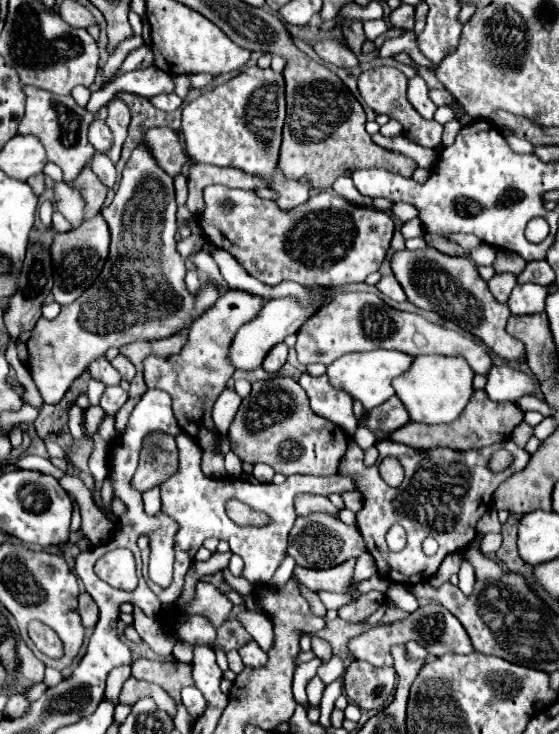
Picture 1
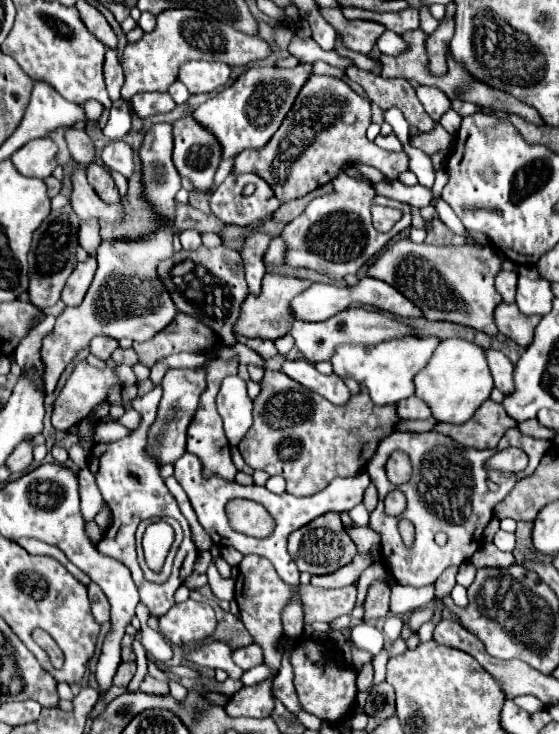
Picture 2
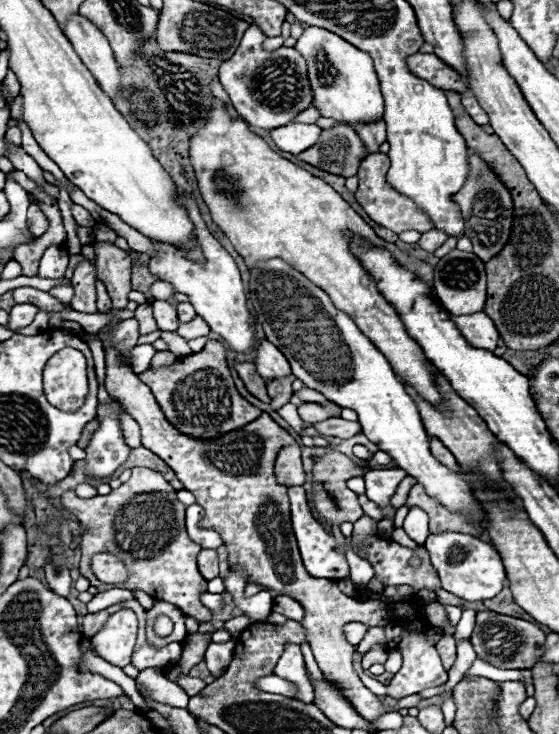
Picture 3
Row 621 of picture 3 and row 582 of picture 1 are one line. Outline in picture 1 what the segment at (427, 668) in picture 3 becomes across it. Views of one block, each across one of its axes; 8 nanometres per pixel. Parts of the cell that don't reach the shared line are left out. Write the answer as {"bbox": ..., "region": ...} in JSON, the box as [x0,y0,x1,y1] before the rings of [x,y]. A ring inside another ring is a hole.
{"bbox":[338,440,530,586],"region":[[[354,440],[348,442],[348,450],[340,460],[338,474],[352,476],[356,482],[356,490],[362,494],[362,508],[360,512],[356,512],[356,524],[364,538],[366,550],[376,560],[378,574],[390,582],[406,586],[430,580],[430,576],[438,570],[446,554],[462,550],[474,540],[476,522],[490,508],[490,500],[498,484],[504,482],[510,474],[522,470],[530,460],[530,454],[524,448],[512,444],[512,440],[506,440],[504,444],[496,442],[482,450],[468,450],[458,454],[456,450],[450,448],[416,452],[408,446],[386,440],[386,454],[396,456],[404,466],[406,478],[398,488],[390,488],[380,478],[376,464],[374,466],[364,464],[364,452]],[[500,448],[506,448],[512,454],[512,462],[504,472],[498,474],[490,470],[490,458]],[[392,524],[404,526],[408,534],[408,546],[400,552],[392,552],[386,544],[386,534]],[[426,536],[434,536],[440,544],[440,550],[434,556],[424,556],[422,552],[422,540]]]}

